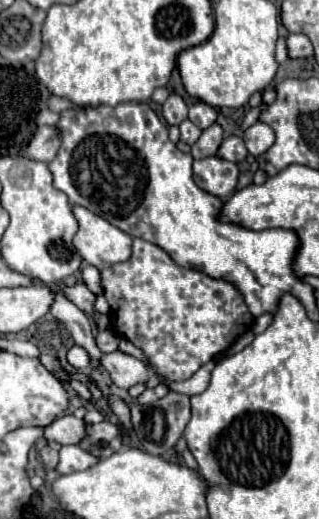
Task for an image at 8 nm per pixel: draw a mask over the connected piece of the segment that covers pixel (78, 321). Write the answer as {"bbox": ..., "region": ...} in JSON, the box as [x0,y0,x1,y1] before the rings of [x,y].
{"bbox":[49,295,101,361],"region":[[[55,295],[49,309],[51,309],[51,315],[57,321],[65,323],[65,327],[71,331],[75,345],[85,347],[89,351],[89,357],[99,361],[101,351],[95,345],[95,339],[93,339],[93,333],[91,333],[91,323],[89,323],[87,315],[73,301],[69,301],[65,295]]]}

